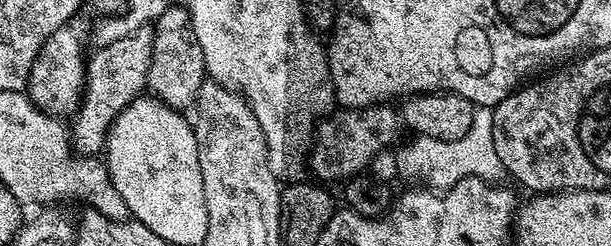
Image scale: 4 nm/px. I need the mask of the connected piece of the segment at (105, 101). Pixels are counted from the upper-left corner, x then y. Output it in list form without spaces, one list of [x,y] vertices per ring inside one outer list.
[[[145,26],[116,42],[97,47],[93,56],[91,53],[86,66],[84,94],[80,107],[70,120],[71,146],[79,155],[95,157],[103,153],[112,123],[120,117],[120,112],[131,100],[145,91],[152,62],[153,42],[154,31],[151,27]]]

